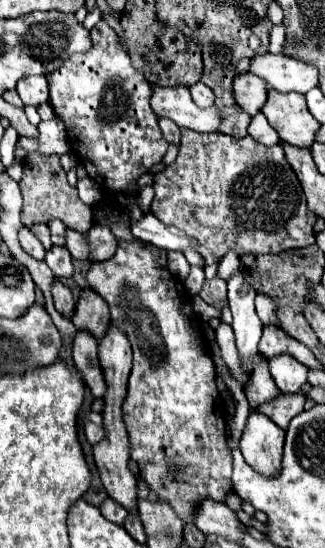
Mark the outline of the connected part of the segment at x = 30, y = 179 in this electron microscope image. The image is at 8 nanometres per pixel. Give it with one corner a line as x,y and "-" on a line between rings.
29,152
27,162
23,166
23,178
19,182
19,188
23,194
23,210
21,210
23,226
31,228
35,224
49,224
53,218
63,220
67,228
81,234
87,234
87,230
93,226
93,208
79,200
77,188
67,182
67,174
57,154
47,156
41,152

